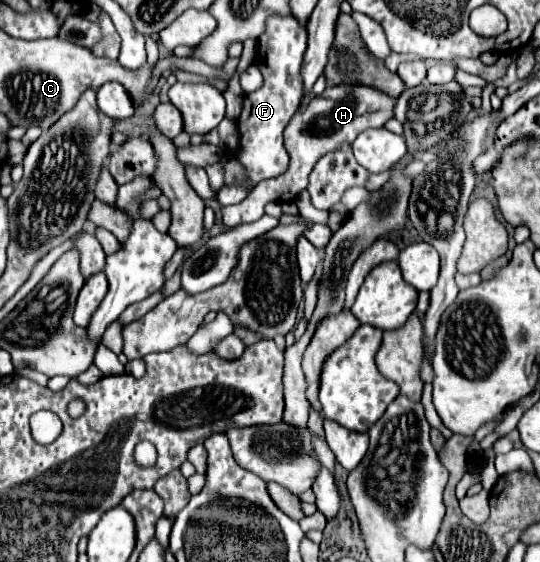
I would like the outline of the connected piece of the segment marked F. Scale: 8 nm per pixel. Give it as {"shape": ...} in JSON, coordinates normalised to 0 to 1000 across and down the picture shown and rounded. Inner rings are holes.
{"shape":[[[500,30],[493,44],[493,59],[478,69],[478,101],[474,116],[489,133],[489,151],[467,165],[452,169],[450,192],[441,208],[444,233],[444,269],[433,276],[456,297],[463,322],[474,329],[485,319],[500,319],[519,311],[533,297],[533,272],[522,254],[522,233],[552,198],[556,180],[563,173],[563,148],[556,133],[559,101],[567,91],[570,55],[544,30]]]}

